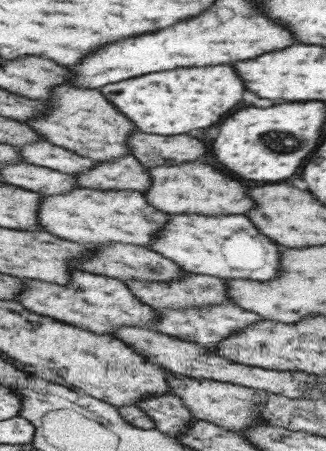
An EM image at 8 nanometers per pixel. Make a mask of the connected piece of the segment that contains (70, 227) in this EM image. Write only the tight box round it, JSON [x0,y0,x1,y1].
[36,187,168,247]

